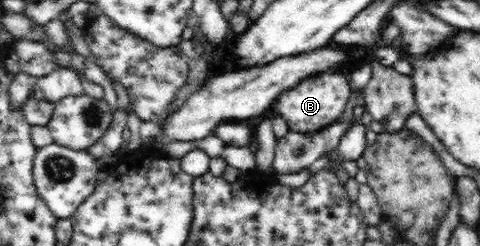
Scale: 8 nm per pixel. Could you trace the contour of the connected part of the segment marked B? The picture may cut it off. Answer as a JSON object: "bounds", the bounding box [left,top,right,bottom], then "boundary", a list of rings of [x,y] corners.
{"bounds":[273,75,350,133],"boundary":[[[316,75],[304,79],[298,87],[284,91],[273,109],[282,116],[288,124],[290,132],[314,133],[325,131],[326,127],[337,122],[338,118],[344,112],[348,99],[350,99],[350,84],[344,75]]]}

